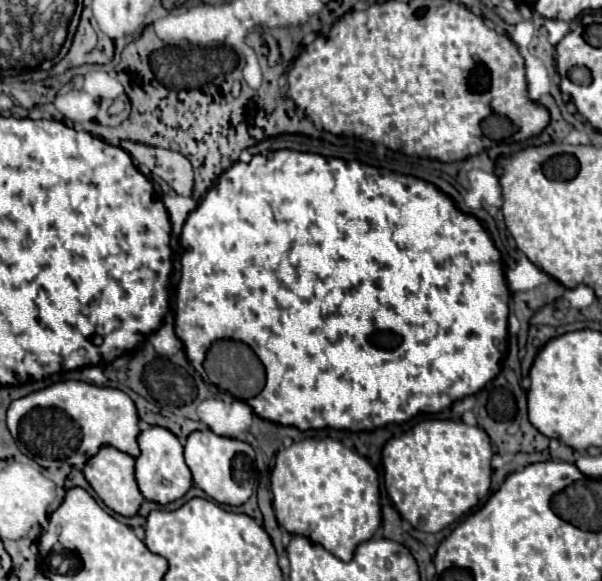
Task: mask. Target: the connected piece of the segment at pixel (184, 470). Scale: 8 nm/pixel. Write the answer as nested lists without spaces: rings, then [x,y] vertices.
[[[150,426],[140,432],[138,444],[142,454],[136,458],[136,482],[142,496],[162,506],[180,500],[192,486],[192,474],[184,462],[184,448],[180,440],[168,428]]]

